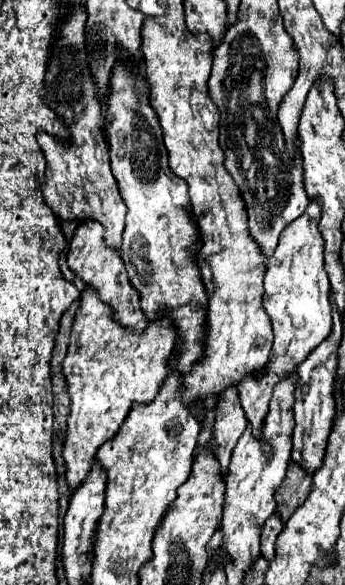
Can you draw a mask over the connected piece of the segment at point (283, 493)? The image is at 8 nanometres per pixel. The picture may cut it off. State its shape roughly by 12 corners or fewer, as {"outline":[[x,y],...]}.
{"outline":[[292,461],[276,491],[286,521],[308,497],[310,475]]}

